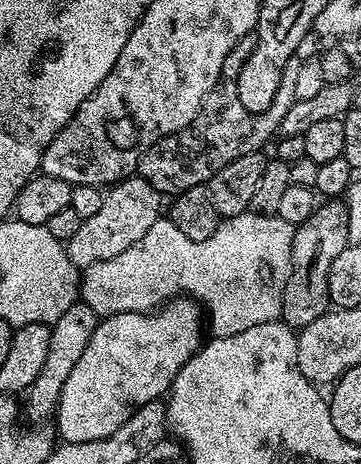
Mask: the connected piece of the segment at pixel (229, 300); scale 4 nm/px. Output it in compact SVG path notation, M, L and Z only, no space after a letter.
M244 214L228 216L219 225L213 238L205 242L193 242L173 226L169 218L160 218L149 226L145 238L125 254L97 262L82 269L81 300L88 304L100 318L115 316L118 312L150 312L158 309L164 302L170 301L176 294L200 300L211 315L211 328L216 337L232 336L249 330L249 326L261 326L270 320L279 320L283 310L283 291L287 275L291 269L291 234L292 225L279 219L278 215L260 216Z

